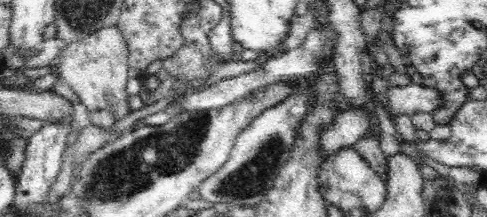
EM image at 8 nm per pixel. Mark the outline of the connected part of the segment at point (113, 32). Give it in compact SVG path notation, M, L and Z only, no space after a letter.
M117 25L107 26L87 34L83 40L61 46L59 74L63 77L71 89L79 96L81 104L87 108L90 115L91 124L99 128L113 128L117 121L124 119L132 110L129 108L130 96L126 93L128 80L127 42L123 39L123 34L119 32Z

